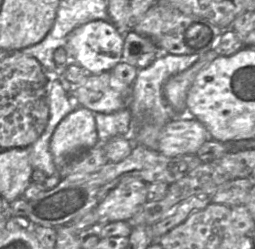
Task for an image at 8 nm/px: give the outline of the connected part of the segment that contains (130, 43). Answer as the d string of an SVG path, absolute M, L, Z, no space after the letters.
M135 31L125 33L122 61L137 69L143 69L150 66L160 54L160 49L149 37Z

